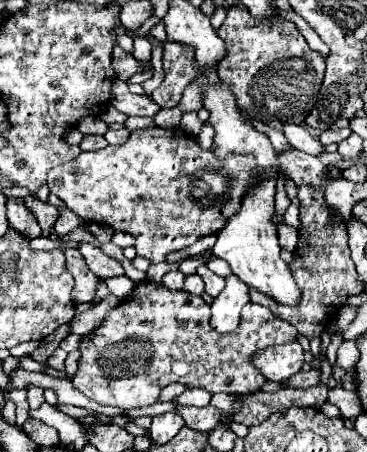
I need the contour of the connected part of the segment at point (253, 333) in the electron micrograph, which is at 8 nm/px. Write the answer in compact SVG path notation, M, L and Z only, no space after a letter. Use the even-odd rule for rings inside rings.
M140 281L132 293L110 311L104 321L80 341L80 361L78 371L72 379L74 389L78 389L88 399L98 401L100 405L114 405L122 409L148 407L156 401L158 393L170 383L182 383L188 389L200 387L210 393L228 393L228 395L246 395L260 391L266 383L264 375L252 365L252 353L264 345L280 345L296 339L296 327L274 317L268 307L248 303L242 313L242 321L232 333L218 333L210 327L208 305L188 293L188 291L172 291L154 281Z

